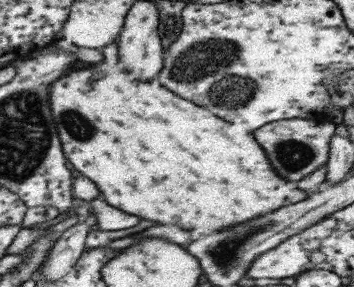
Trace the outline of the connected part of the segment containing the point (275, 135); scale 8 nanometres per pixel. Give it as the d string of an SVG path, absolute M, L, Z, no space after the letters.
M301 118L274 121L254 131L257 143L264 149L276 174L287 181L294 182L327 165L333 134L335 134L335 124L332 121Z

